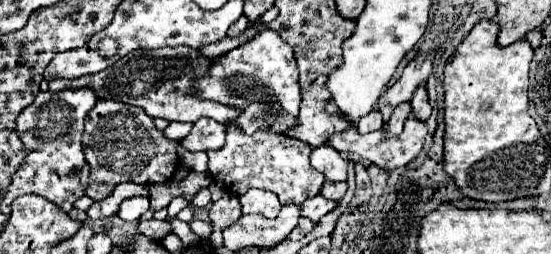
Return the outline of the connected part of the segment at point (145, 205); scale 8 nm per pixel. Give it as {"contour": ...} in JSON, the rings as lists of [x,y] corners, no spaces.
{"contour":[[[134,196],[134,198],[128,198],[120,204],[120,210],[118,210],[118,216],[122,220],[138,220],[146,210],[150,208],[150,200],[146,196]]]}

